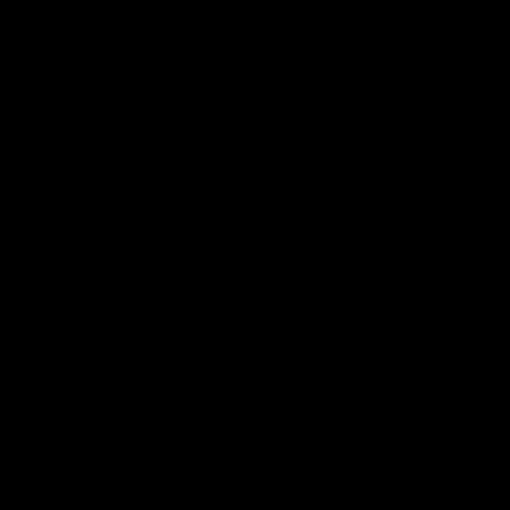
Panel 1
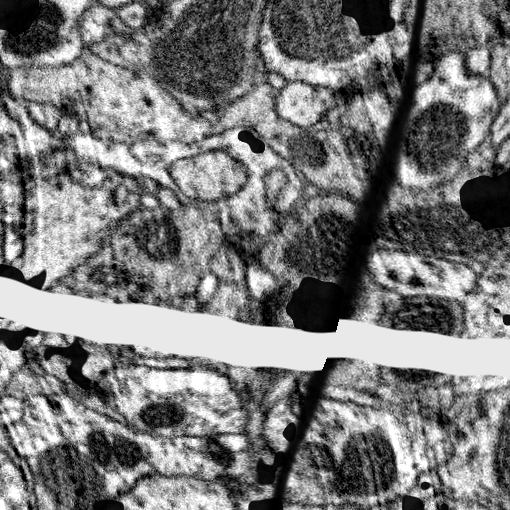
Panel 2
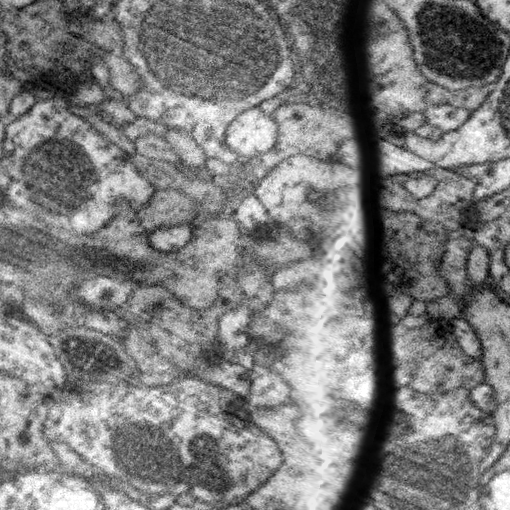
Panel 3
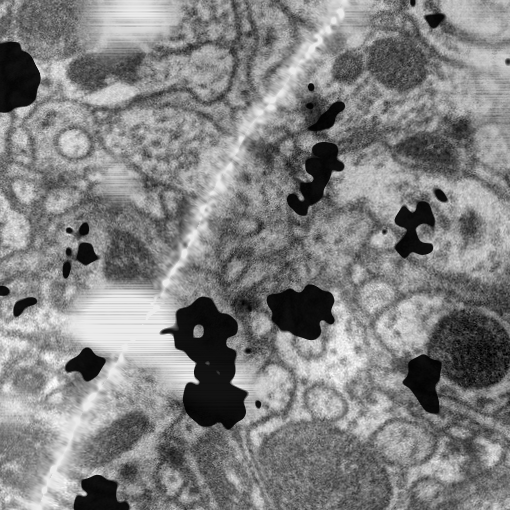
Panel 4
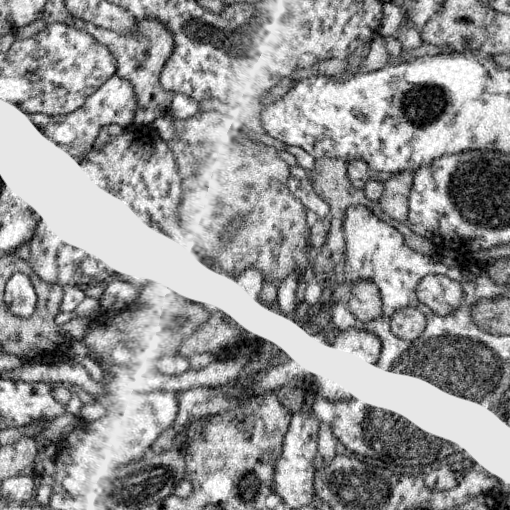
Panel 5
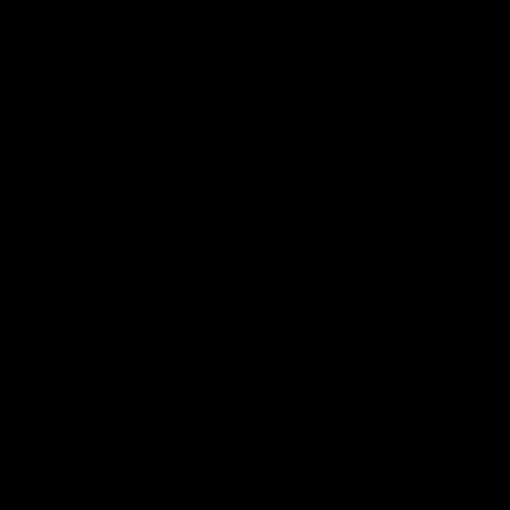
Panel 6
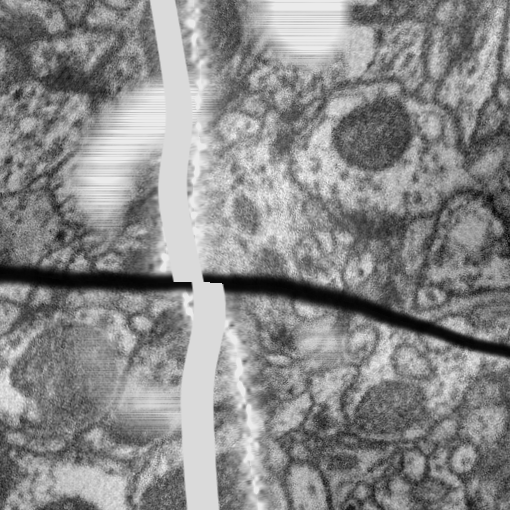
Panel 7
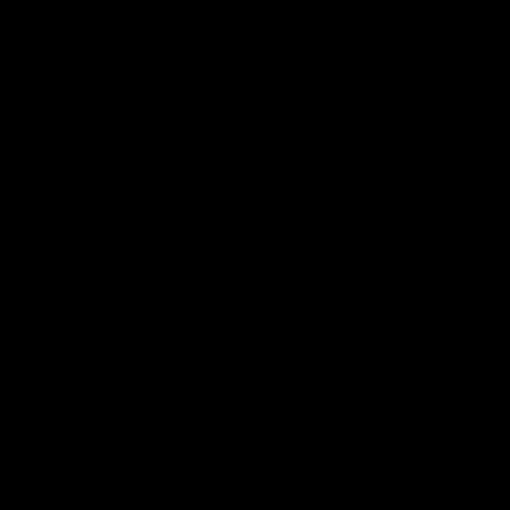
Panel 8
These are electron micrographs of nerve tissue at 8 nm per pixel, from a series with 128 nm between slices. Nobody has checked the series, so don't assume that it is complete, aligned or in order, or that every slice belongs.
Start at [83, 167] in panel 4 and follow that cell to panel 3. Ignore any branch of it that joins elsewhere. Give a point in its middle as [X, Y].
[443, 368]

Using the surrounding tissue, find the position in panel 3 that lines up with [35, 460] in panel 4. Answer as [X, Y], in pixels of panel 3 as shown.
[441, 48]

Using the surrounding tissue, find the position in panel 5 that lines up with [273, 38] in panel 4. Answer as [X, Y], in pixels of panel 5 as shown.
[147, 42]

